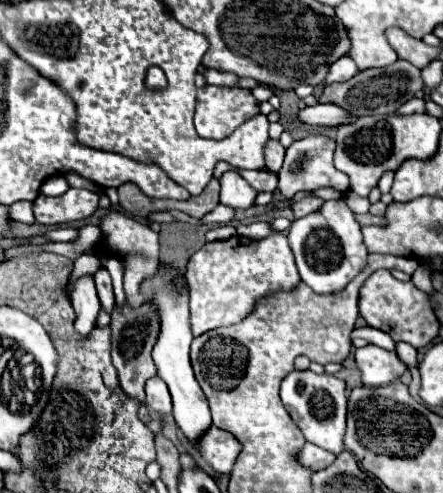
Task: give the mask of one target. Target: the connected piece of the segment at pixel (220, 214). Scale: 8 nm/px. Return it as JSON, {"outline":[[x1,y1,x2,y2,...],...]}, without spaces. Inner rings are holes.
{"outline":[[219,203,213,211,209,211,207,215,203,215,201,223,203,223,203,225,211,225,211,223,215,223,215,225,223,225,223,223,229,223,229,221,235,219,233,213,235,213,233,207,223,207,223,205]]}

